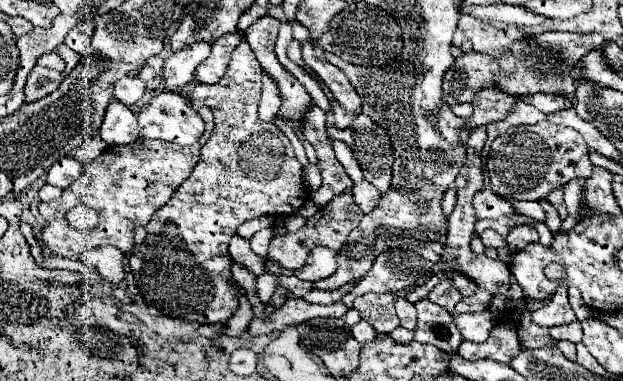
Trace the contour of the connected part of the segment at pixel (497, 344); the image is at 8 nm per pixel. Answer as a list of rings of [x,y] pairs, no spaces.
[[[504,316],[498,322],[498,328],[494,328],[494,332],[490,332],[486,342],[470,344],[468,340],[464,340],[458,348],[458,354],[462,354],[466,360],[490,358],[490,360],[496,360],[496,362],[510,364],[510,360],[514,356],[518,356],[518,352],[522,352],[522,346],[518,344],[516,336],[510,338],[508,334],[514,334],[514,328],[510,328],[508,316]]]

